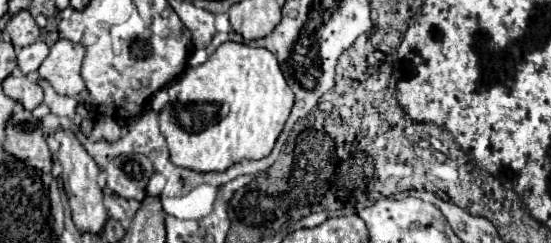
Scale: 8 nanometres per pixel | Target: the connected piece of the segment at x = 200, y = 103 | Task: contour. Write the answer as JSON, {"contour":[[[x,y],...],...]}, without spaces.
{"contour":[[[222,43],[206,63],[188,67],[170,87],[170,101],[160,111],[160,131],[166,137],[170,161],[198,173],[222,173],[240,159],[264,159],[294,105],[276,57],[264,47]]]}

